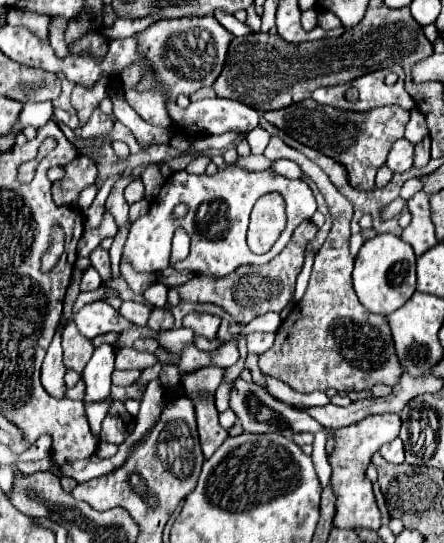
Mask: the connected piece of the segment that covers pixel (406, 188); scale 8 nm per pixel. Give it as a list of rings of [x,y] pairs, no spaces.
[[[412,178],[412,180],[408,180],[408,182],[402,186],[402,192],[400,192],[400,194],[402,194],[402,198],[404,198],[404,200],[410,200],[416,192],[420,192],[420,190],[422,190],[422,186],[424,186],[424,184],[422,184],[422,180]]]

